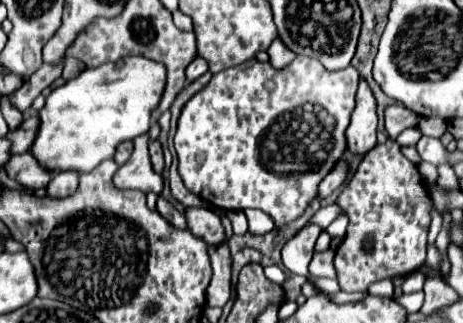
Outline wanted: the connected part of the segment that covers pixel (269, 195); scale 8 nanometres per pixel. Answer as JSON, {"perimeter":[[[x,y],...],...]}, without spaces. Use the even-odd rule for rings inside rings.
{"perimeter":[[[297,56],[295,62],[291,62],[291,66],[287,66],[287,70],[275,70],[269,62],[263,64],[253,58],[251,62],[245,62],[243,66],[235,66],[231,70],[213,74],[211,82],[183,106],[181,116],[179,116],[179,126],[177,126],[177,134],[175,134],[175,150],[177,150],[177,160],[179,160],[177,170],[179,170],[179,176],[183,178],[183,184],[187,186],[189,192],[197,194],[199,198],[203,198],[205,202],[209,202],[215,208],[221,208],[221,210],[259,208],[259,210],[267,212],[275,220],[277,226],[289,224],[291,220],[299,218],[305,212],[305,208],[309,206],[309,202],[313,198],[317,198],[319,182],[333,170],[335,162],[341,158],[341,154],[347,146],[345,130],[349,126],[349,118],[355,108],[357,84],[359,84],[359,74],[353,66],[347,66],[345,70],[339,70],[339,72],[329,72],[329,70],[323,70],[323,66],[319,66],[319,62],[315,62],[311,58],[303,58],[303,56]]]}

